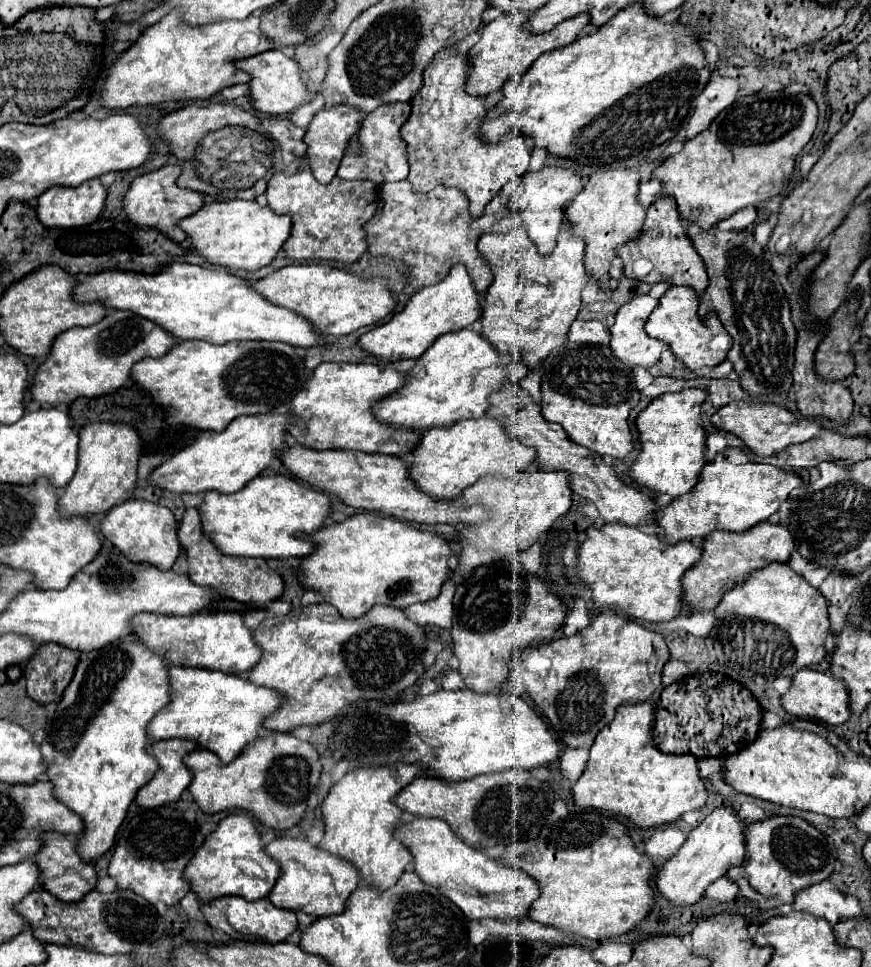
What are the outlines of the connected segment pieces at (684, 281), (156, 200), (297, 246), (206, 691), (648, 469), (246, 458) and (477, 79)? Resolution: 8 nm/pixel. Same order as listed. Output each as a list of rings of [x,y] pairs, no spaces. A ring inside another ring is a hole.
[[[660,197],[648,207],[642,235],[620,245],[618,257],[624,261],[624,275],[626,277],[640,279],[648,285],[654,285],[658,281],[666,281],[670,285],[684,285],[684,287],[694,289],[694,293],[698,297],[706,291],[708,279],[706,279],[704,263],[700,263],[700,257],[696,255],[692,241],[688,239],[686,231],[682,229],[682,219],[678,215],[674,199]]]
[[[164,165],[152,173],[140,175],[132,181],[128,193],[122,199],[122,209],[128,217],[128,223],[134,227],[150,227],[156,229],[160,233],[164,233],[166,237],[170,237],[174,243],[182,243],[186,239],[186,233],[178,227],[178,221],[196,213],[200,209],[200,205],[204,205],[206,197],[190,191],[190,189],[180,189],[176,185],[176,179],[180,175],[180,167],[178,165]]]
[[[304,159],[304,167],[300,173],[288,177],[284,173],[274,173],[268,181],[266,199],[268,207],[276,215],[288,215],[292,219],[292,233],[284,243],[284,253],[290,259],[296,261],[308,261],[308,259],[322,259],[322,261],[336,261],[350,265],[358,261],[366,253],[366,241],[362,225],[372,219],[376,211],[376,183],[362,181],[358,187],[362,187],[360,193],[354,193],[354,187],[358,183],[342,181],[334,177],[330,185],[320,185],[310,167]],[[368,193],[372,193],[374,201],[368,199]]]
[[[168,667],[170,677],[170,703],[152,717],[148,723],[148,737],[152,741],[184,737],[192,739],[198,747],[204,747],[220,757],[222,763],[230,763],[240,751],[258,737],[264,719],[274,713],[282,697],[266,687],[258,687],[244,677],[226,675],[210,669],[196,667]]]
[[[684,389],[680,393],[660,395],[638,413],[636,429],[640,435],[640,455],[626,471],[626,475],[630,475],[638,487],[646,487],[652,493],[666,493],[674,499],[692,491],[692,487],[698,483],[702,467],[706,465],[706,435],[698,425],[704,401],[706,393],[702,389]]]
[[[252,415],[234,419],[224,431],[200,431],[192,439],[190,445],[174,453],[162,465],[158,465],[148,483],[158,489],[166,489],[172,493],[236,493],[250,479],[254,479],[264,467],[268,467],[270,459],[276,457],[276,449],[286,445],[286,423],[294,421],[290,415]]]
[[[504,13],[498,19],[490,21],[488,25],[482,27],[482,39],[468,51],[470,67],[468,67],[468,81],[464,87],[468,91],[468,95],[484,97],[484,95],[496,93],[508,79],[512,79],[516,75],[524,75],[524,71],[528,71],[530,65],[542,53],[548,53],[548,51],[554,51],[558,47],[572,43],[582,33],[582,29],[588,25],[588,15],[582,13],[572,19],[566,19],[544,35],[532,35],[528,31],[522,31],[520,23],[524,23],[524,21],[528,21],[526,13]]]

